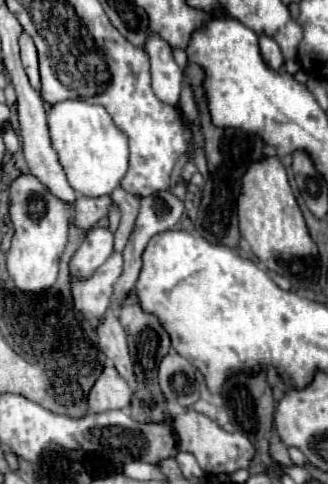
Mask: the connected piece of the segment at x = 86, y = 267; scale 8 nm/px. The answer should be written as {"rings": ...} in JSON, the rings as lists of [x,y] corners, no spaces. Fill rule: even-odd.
{"rings":[[[94,228],[86,236],[78,252],[72,256],[70,272],[80,278],[88,278],[98,266],[106,262],[106,258],[112,252],[114,252],[114,232],[110,232],[108,228]]]}

